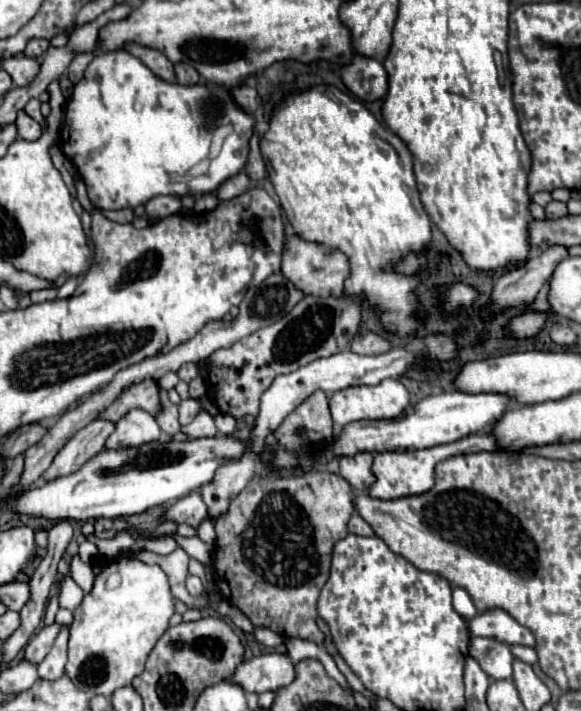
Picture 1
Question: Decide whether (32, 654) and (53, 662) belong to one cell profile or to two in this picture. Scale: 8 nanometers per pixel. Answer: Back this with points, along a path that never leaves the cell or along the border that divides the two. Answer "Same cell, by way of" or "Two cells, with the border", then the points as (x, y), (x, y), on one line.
Two cells, with the border (37, 664), (41, 663), (42, 659), (50, 652), (56, 637), (58, 637), (59, 632), (65, 626)

